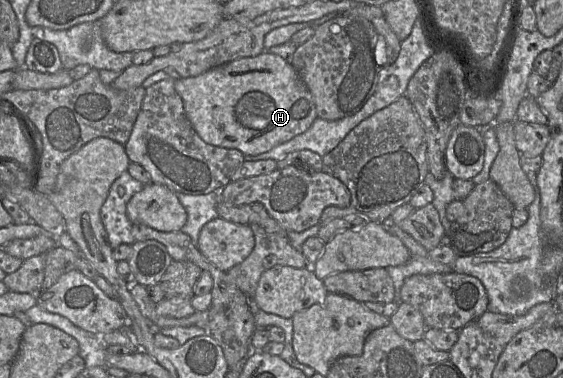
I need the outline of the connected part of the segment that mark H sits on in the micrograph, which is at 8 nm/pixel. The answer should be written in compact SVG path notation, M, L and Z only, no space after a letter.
M264 50L254 57L239 58L198 76L180 78L174 83L191 126L207 144L237 149L244 155L258 155L285 143L310 128L318 117L313 96L295 68L285 59Z

